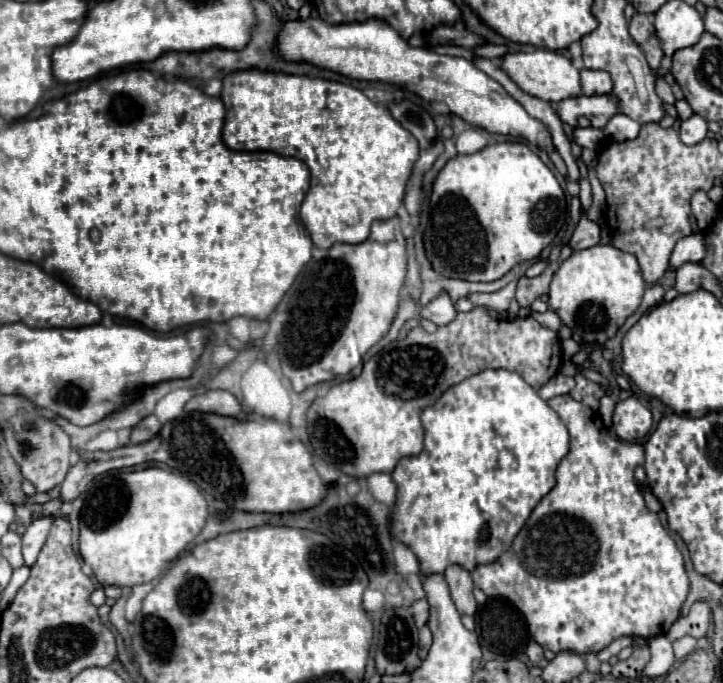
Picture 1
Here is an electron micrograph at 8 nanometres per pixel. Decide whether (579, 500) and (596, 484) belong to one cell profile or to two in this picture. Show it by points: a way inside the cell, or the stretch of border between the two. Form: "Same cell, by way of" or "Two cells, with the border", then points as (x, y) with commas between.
Same cell, by way of (590, 496)

